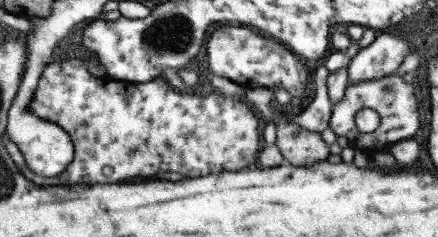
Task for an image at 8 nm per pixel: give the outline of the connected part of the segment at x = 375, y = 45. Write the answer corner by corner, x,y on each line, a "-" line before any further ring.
383,33
381,36
378,36
370,46
361,48
357,54
351,58
350,64
347,66
348,84
394,75
400,64
404,62
406,54
410,54
410,50
412,50
412,46
406,38

